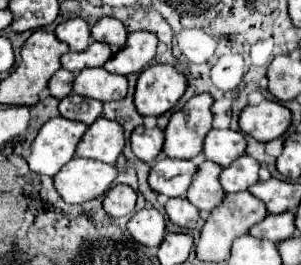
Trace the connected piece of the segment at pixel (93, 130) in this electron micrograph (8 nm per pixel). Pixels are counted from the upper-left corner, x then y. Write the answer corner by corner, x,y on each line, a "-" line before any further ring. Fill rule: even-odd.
97,118
95,124
87,128
83,140
77,144
75,156
99,160
105,164
115,164
123,146
125,146
125,136
121,124
107,118

